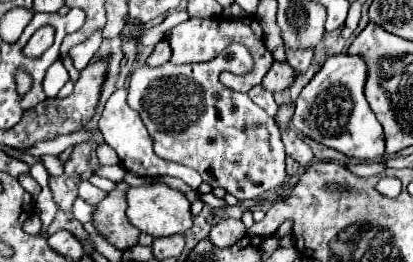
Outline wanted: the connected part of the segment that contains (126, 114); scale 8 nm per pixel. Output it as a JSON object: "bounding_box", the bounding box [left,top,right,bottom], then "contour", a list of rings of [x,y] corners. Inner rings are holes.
{"bounding_box":[99,88,201,188],"contour":[[[127,88],[115,90],[115,94],[107,100],[105,110],[101,114],[101,120],[99,120],[99,130],[103,132],[105,142],[117,152],[117,156],[121,158],[121,166],[127,172],[131,172],[135,176],[151,176],[151,178],[157,178],[157,176],[175,176],[175,178],[181,178],[191,188],[197,188],[201,184],[201,176],[193,168],[185,168],[181,164],[167,162],[167,160],[161,160],[159,156],[155,156],[151,138],[147,134],[147,128],[143,126],[139,114],[133,108],[129,108],[129,104],[127,104]]]}

